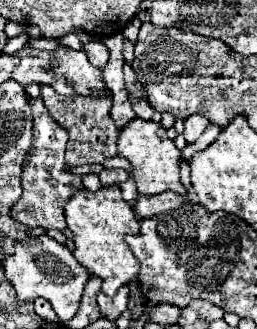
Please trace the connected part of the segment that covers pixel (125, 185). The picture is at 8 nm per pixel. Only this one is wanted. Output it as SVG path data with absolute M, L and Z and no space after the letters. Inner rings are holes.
M129 177L126 182L122 182L120 184L120 188L122 188L122 194L124 194L124 198L126 198L126 202L130 202L130 204L134 204L136 200L136 183L132 177Z

